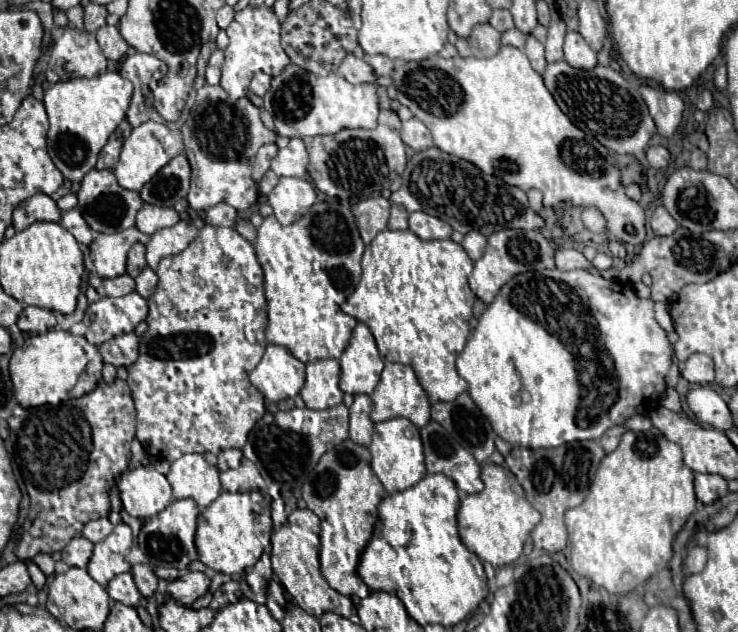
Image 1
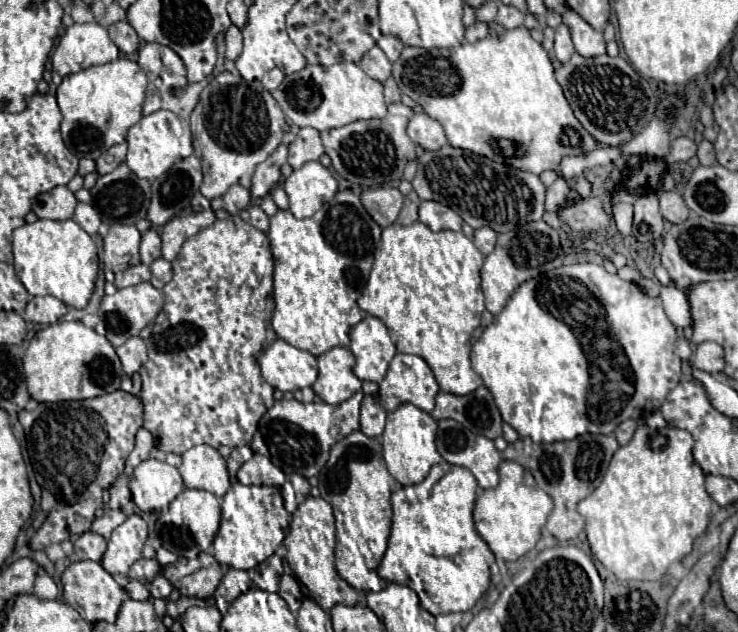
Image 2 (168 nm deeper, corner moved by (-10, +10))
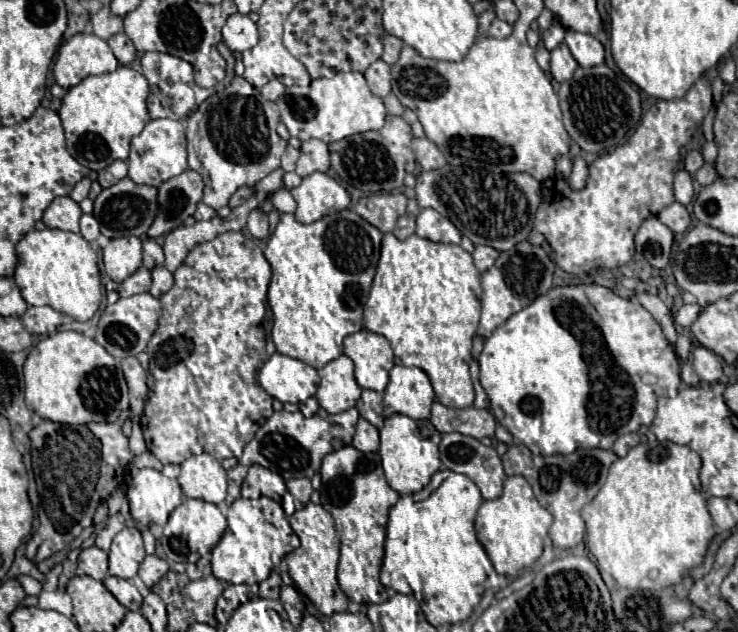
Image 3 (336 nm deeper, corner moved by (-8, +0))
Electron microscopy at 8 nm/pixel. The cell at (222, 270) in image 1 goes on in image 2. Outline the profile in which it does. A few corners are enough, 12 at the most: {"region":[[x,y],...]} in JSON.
{"region":[[230,216],[172,260],[140,370],[162,452],[246,446],[274,258]]}

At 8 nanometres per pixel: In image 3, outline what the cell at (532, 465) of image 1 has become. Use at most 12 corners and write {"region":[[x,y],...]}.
{"region":[[612,450],[502,456],[554,516],[556,548],[584,538],[580,510],[606,482]]}

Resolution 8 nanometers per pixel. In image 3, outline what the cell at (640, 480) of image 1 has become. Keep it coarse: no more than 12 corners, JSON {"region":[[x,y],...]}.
{"region":[[634,446],[584,506],[620,588],[674,586],[714,522],[700,456]]}

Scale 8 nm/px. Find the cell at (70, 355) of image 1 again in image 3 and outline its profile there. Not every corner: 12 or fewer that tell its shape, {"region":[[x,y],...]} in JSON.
{"region":[[80,332],[40,340],[26,406],[62,424],[116,422],[120,362]]}

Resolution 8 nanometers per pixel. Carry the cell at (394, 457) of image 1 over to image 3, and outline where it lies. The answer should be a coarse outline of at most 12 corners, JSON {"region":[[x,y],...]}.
{"region":[[386,418],[380,458],[400,494],[440,470],[440,432],[430,420]]}

